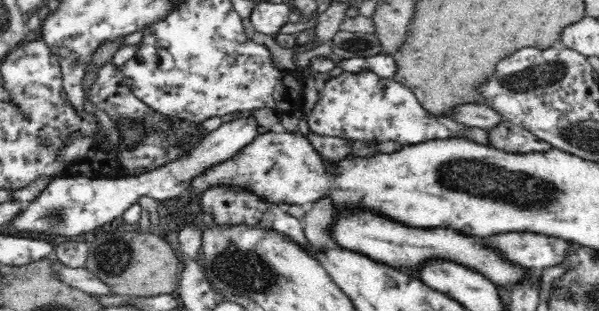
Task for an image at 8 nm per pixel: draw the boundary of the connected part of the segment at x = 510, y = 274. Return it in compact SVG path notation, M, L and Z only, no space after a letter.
M351 213L351 217L347 215L347 219L337 221L333 240L343 248L365 253L365 255L373 257L375 261L385 261L395 268L417 267L421 261L425 261L429 257L445 257L449 261L461 261L463 265L475 267L483 275L491 277L495 283L507 285L508 289L512 288L509 287L511 283L517 283L525 275L525 269L513 269L513 265L505 265L505 261L501 261L493 251L481 249L477 239L473 239L473 237L457 235L451 229L431 229L431 231L407 229L407 227L401 227L397 223L385 221L385 219L369 215L369 213L367 215Z

